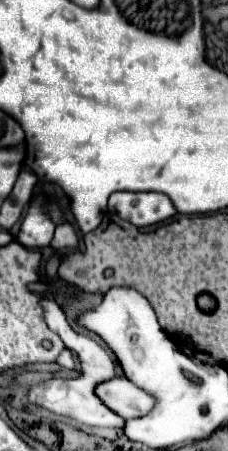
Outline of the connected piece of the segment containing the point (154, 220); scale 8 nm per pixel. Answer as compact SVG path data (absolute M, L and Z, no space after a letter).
M113 192L108 210L139 228L159 224L177 214L171 198L159 192Z

